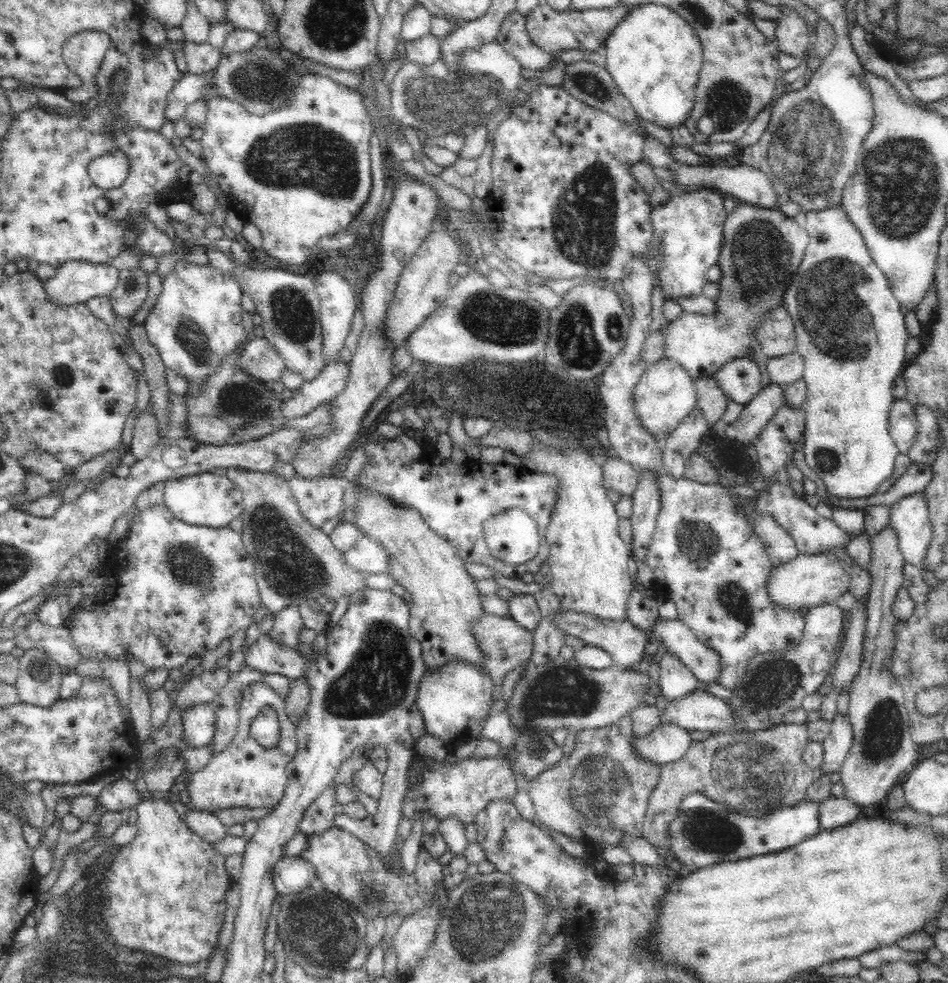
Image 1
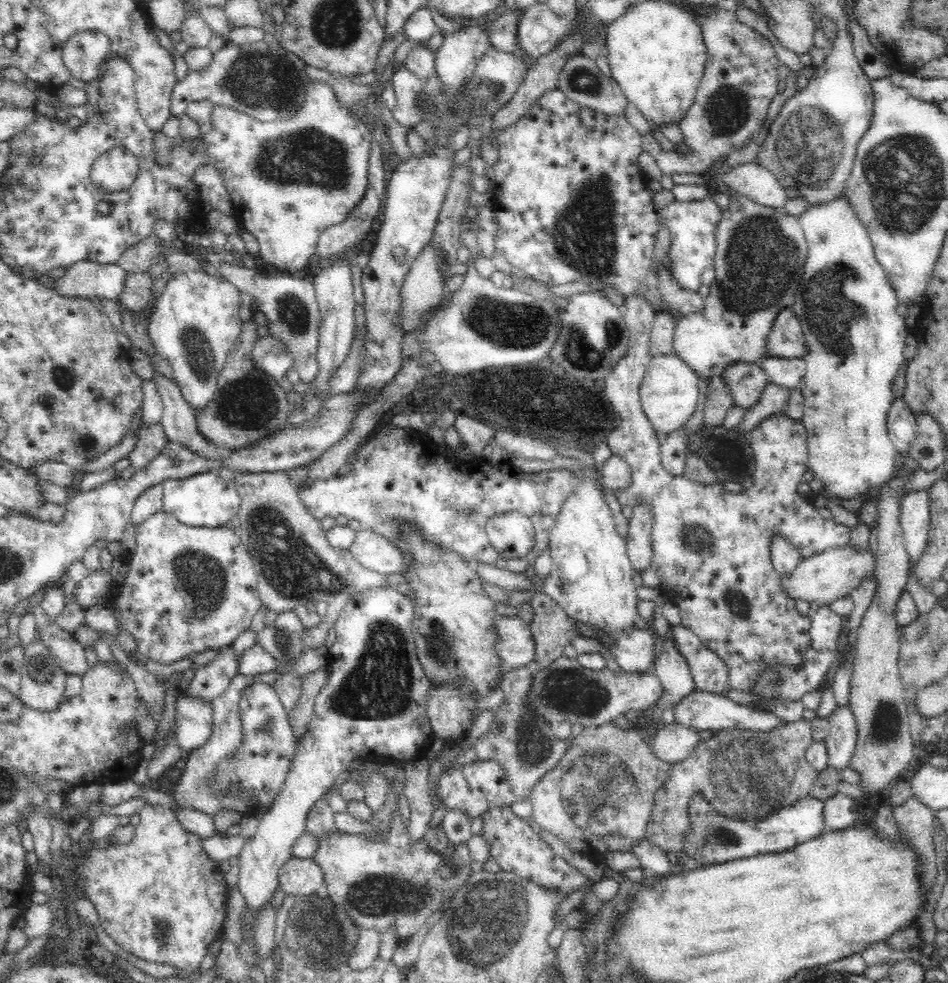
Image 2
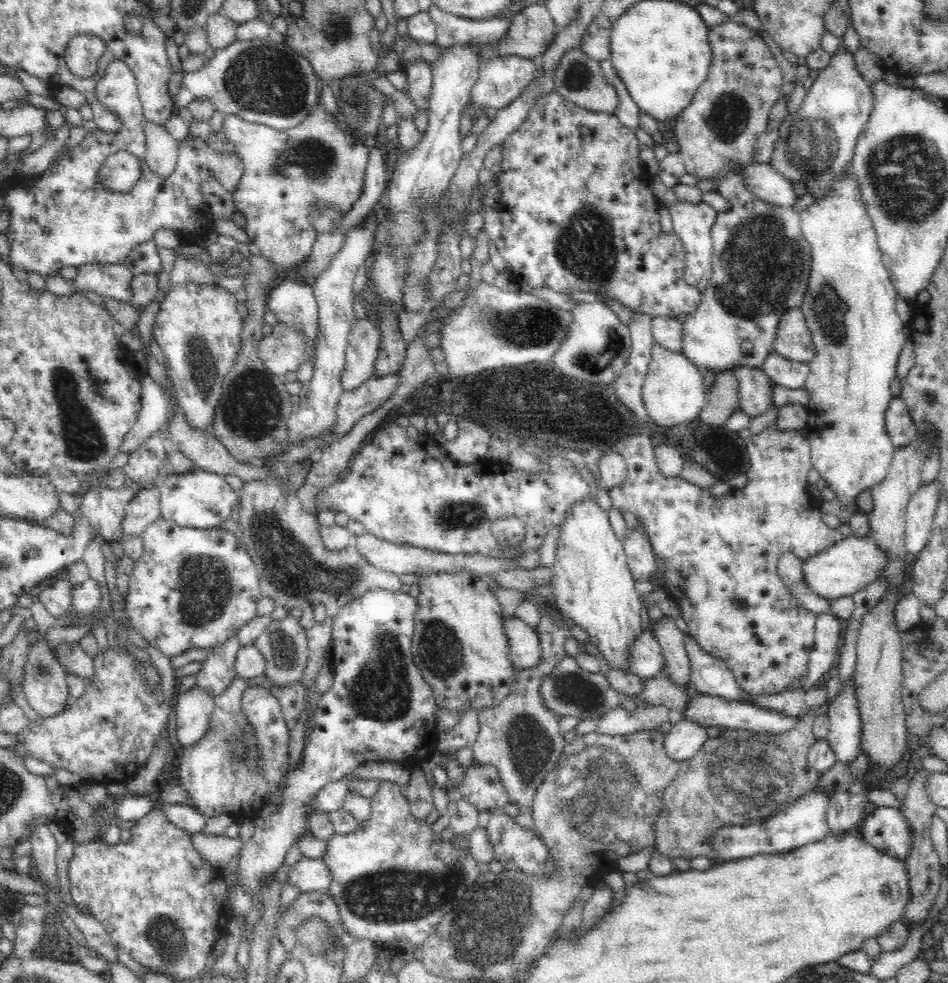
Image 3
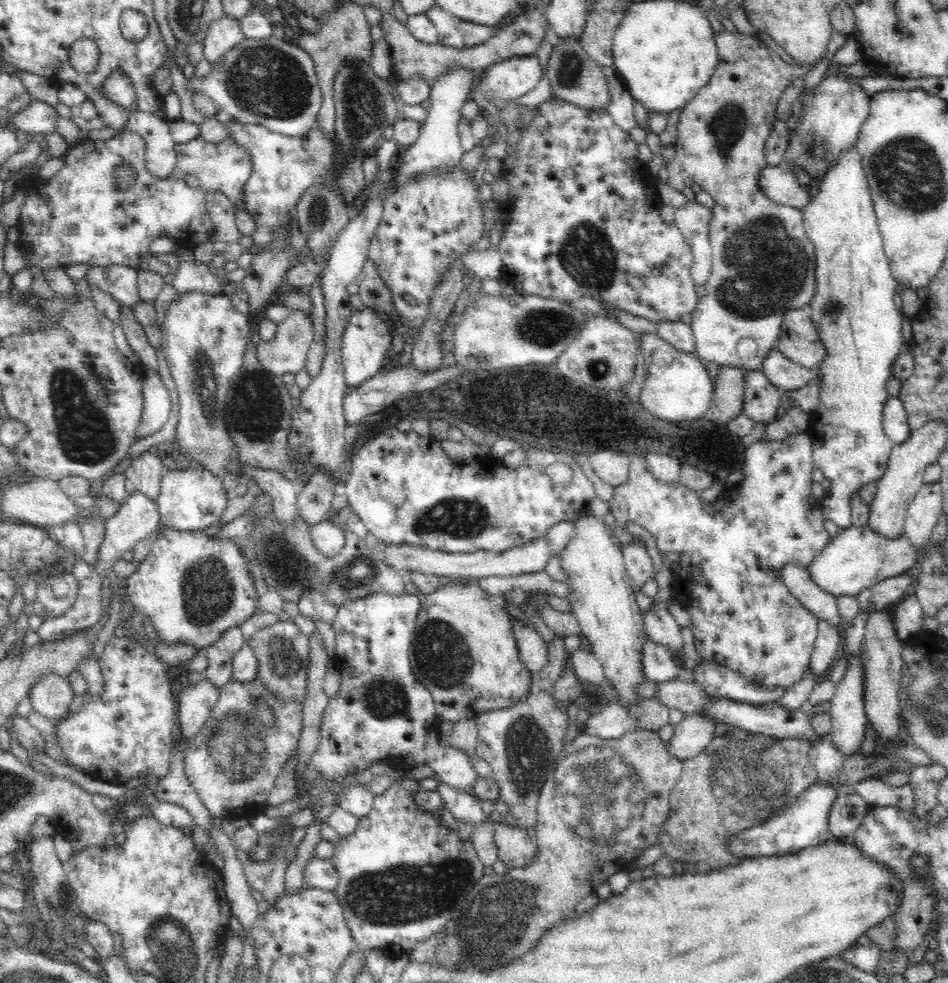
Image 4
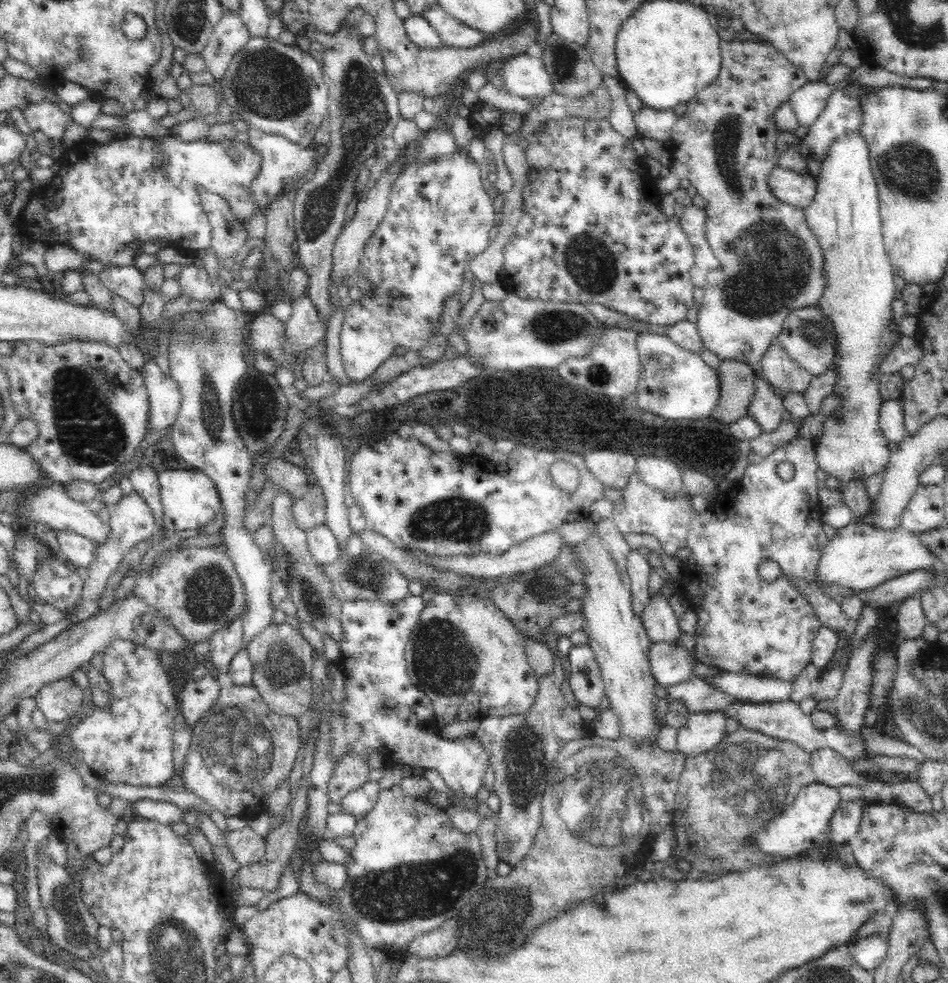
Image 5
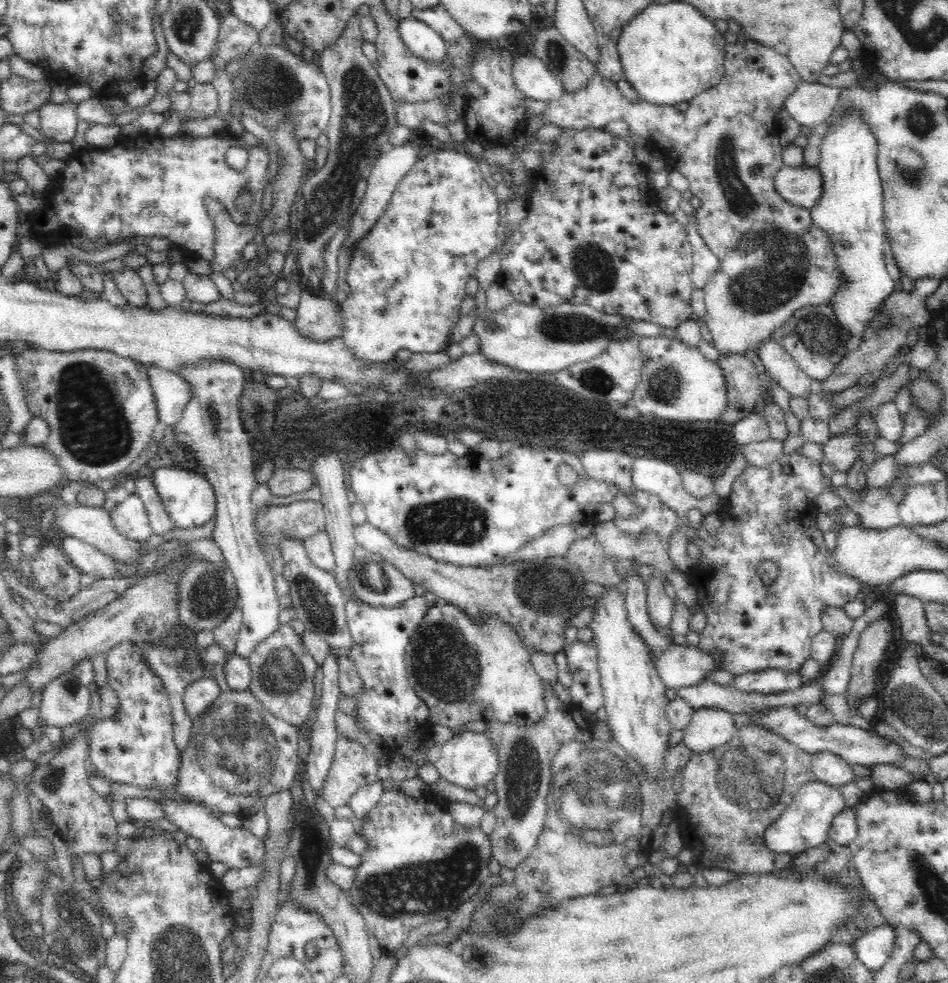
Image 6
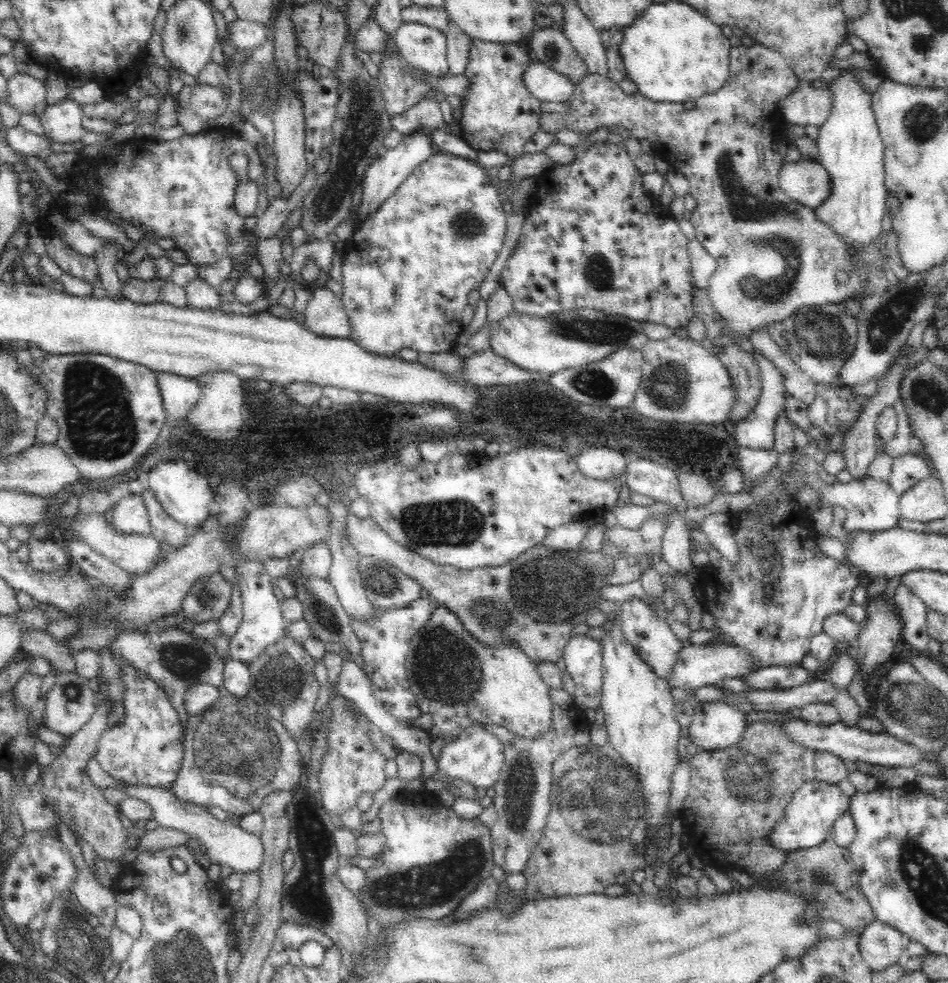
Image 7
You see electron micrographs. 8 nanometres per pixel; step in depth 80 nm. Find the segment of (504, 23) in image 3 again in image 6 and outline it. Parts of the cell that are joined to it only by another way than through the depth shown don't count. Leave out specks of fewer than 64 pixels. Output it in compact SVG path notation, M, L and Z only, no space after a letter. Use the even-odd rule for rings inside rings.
M441 4L433 9L414 9L411 14L410 18L428 24L438 34L441 34L447 43L460 40L462 36L468 36L468 33L454 21L454 18L450 17L446 8Z

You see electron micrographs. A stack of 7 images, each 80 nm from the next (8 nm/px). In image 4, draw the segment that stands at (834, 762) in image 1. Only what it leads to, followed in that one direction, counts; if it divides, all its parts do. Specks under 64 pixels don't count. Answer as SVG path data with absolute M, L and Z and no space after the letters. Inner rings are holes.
M855 653L851 658L843 678L836 684L836 692L829 702L828 713L832 719L829 736L834 746L844 755L850 756L860 752L866 728L866 711L863 706L863 669L861 654Z

